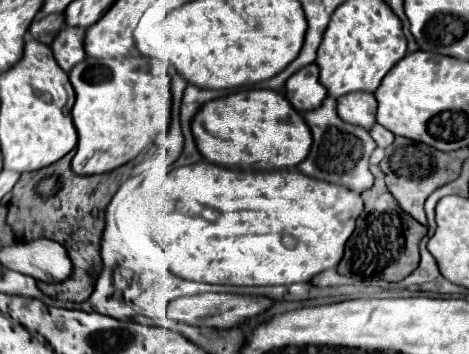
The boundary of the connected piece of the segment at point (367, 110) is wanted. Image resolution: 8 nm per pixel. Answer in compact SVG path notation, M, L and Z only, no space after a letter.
M367 92L345 94L337 100L337 112L345 122L369 130L375 124L377 100L373 94Z

